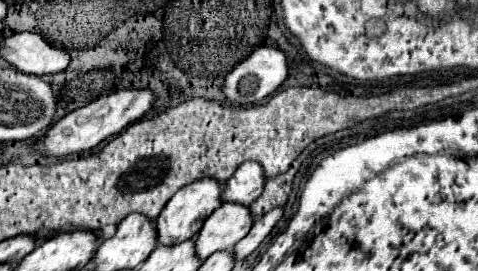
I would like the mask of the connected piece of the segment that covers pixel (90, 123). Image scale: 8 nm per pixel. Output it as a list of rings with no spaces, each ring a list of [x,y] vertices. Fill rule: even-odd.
[[[129,88],[129,90],[115,90],[107,96],[101,96],[93,102],[89,102],[83,108],[73,110],[65,118],[61,118],[55,126],[51,126],[45,136],[41,136],[35,144],[35,150],[47,156],[67,156],[67,154],[77,154],[95,148],[109,136],[115,136],[123,132],[127,126],[133,122],[141,120],[157,102],[157,94],[151,92],[151,88]]]

